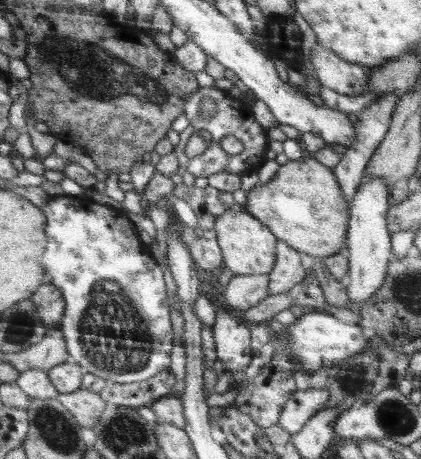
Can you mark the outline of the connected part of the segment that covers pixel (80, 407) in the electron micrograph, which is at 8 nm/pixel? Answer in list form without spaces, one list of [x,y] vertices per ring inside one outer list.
[[[88,389],[60,393],[57,398],[71,410],[84,427],[91,429],[101,420],[105,409],[109,406],[108,400],[105,400],[100,393],[94,393]]]

